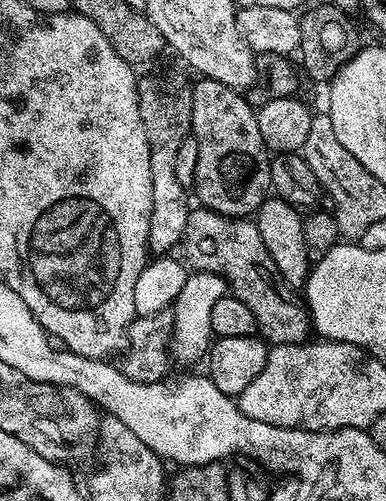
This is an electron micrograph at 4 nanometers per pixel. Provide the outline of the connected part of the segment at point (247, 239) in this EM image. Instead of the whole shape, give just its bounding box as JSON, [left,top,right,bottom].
[182,208,310,346]

